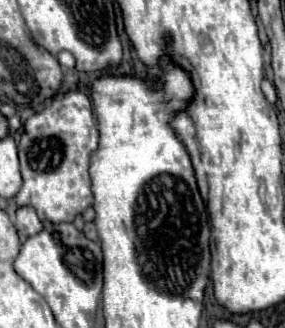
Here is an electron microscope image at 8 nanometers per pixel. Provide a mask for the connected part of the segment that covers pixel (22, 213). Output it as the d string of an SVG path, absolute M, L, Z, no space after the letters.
M20 207L16 211L16 229L18 229L18 233L22 233L26 237L42 231L42 221L38 219L34 207Z

